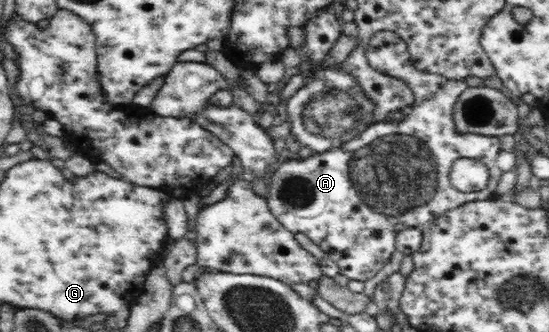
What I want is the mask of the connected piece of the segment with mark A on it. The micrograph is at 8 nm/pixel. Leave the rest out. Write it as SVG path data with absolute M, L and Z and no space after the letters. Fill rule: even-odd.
M393 32L376 33L371 38L365 57L373 70L402 79L409 85L415 97L411 111L402 121L376 122L355 138L340 147L328 149L325 153L318 153L304 160L280 163L270 178L270 195L267 199L271 212L288 231L307 235L338 265L342 275L350 280L363 282L374 277L388 263L395 250L396 225L419 228L465 203L495 197L494 191L503 174L497 165L497 158L502 151L499 138L477 133L460 133L455 128L453 111L460 95L468 89L465 82L414 70L406 41L402 41ZM463 158L480 161L488 167L490 179L482 191L464 194L451 184L448 175L453 164Z

